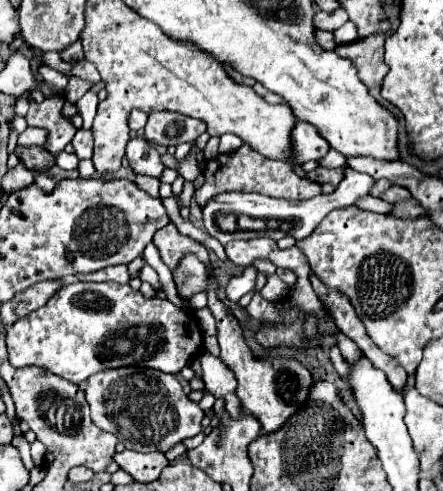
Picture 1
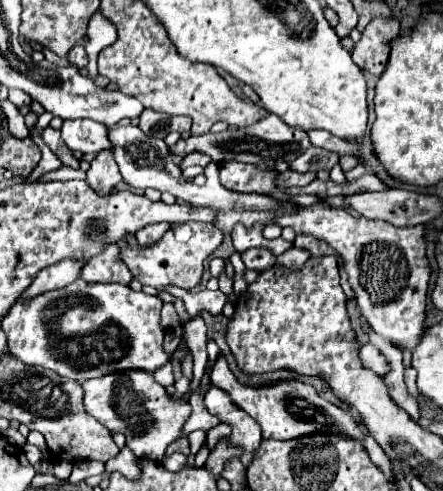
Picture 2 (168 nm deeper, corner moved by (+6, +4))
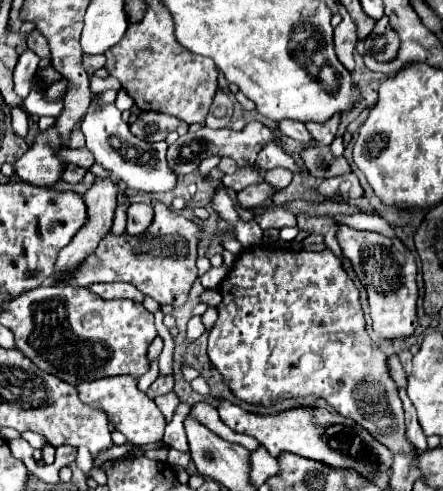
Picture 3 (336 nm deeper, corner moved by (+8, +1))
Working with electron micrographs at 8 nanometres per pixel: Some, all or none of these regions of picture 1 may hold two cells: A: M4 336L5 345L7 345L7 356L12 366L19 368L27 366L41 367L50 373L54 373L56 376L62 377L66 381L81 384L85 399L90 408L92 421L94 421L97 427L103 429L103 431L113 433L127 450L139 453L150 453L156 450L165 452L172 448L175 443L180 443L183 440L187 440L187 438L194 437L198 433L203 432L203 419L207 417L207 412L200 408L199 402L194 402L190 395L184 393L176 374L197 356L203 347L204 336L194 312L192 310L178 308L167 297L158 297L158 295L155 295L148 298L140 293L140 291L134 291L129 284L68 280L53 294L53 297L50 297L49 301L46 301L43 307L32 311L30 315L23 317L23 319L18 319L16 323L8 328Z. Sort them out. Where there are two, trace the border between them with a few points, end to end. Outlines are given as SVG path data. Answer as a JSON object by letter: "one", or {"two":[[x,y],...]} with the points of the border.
{"A":{"two":[[175,374],[151,367],[126,365],[100,370],[92,374],[83,385]]}}

